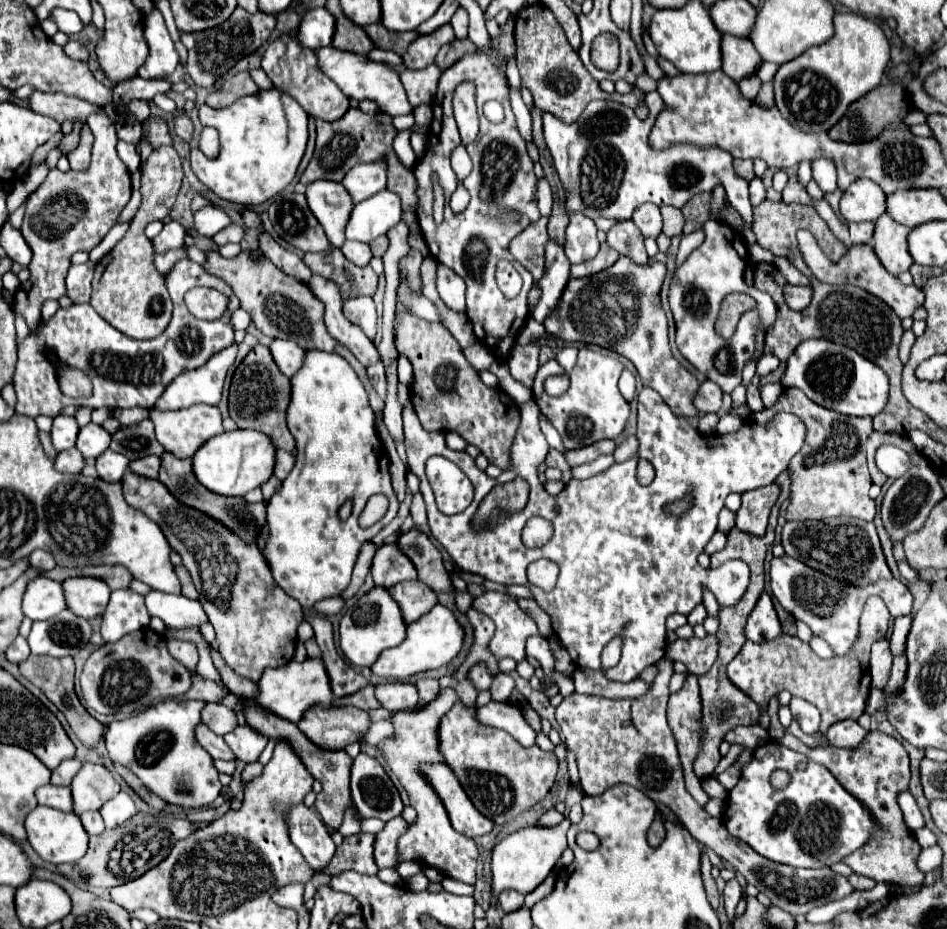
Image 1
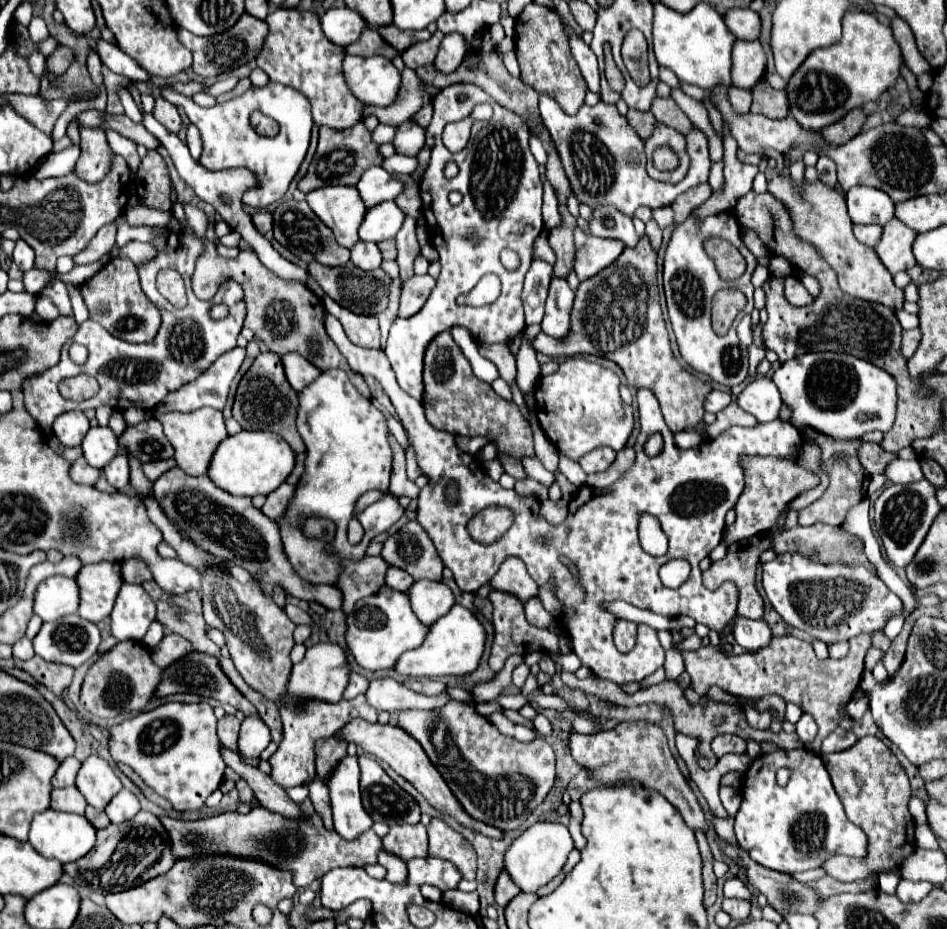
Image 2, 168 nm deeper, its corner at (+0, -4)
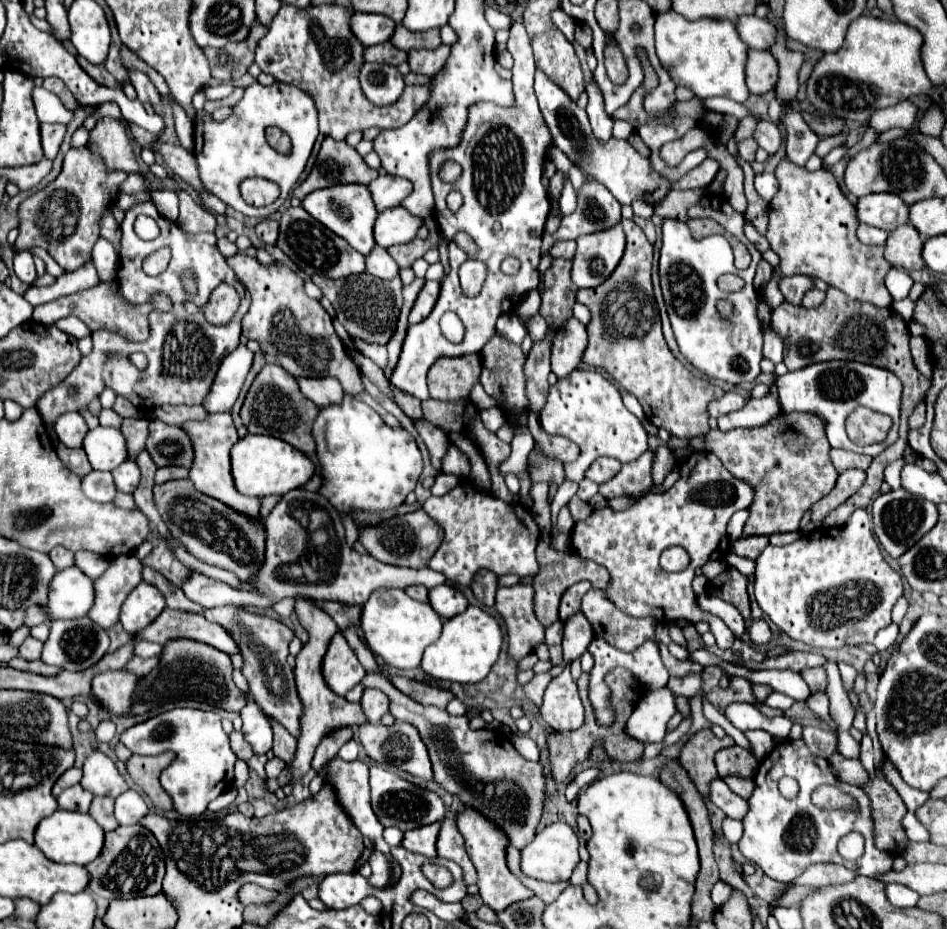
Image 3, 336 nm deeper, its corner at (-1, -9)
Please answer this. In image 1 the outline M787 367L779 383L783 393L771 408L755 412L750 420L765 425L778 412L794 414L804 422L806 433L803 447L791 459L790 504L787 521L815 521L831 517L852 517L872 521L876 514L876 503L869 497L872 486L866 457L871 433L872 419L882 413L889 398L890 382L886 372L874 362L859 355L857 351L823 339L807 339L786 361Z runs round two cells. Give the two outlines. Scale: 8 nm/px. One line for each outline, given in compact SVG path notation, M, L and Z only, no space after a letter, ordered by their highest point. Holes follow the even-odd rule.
M807 339L797 345L797 349L786 362L787 367L781 374L778 384L784 389L798 388L798 390L802 390L805 396L818 406L851 417L871 419L876 418L885 409L890 391L890 382L886 372L851 348L823 339Z
M786 388L773 407L755 412L750 420L765 425L778 412L794 414L806 428L803 447L788 466L791 494L786 520L815 521L831 517L874 520L876 503L869 497L872 480L866 457L866 447L874 431L872 419L839 414L818 406L798 388Z

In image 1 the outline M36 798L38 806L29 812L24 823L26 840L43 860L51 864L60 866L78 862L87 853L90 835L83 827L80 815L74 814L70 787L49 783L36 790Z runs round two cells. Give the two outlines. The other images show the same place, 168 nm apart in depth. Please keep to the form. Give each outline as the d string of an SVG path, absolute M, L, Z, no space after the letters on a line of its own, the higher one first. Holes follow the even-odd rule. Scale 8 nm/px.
M50 783L36 790L38 805L56 808L62 812L74 812L74 802L70 787L53 786Z
M38 805L29 812L24 826L26 840L31 843L33 850L51 864L60 866L78 862L87 853L90 835L83 827L80 815L74 812L67 813L49 806Z

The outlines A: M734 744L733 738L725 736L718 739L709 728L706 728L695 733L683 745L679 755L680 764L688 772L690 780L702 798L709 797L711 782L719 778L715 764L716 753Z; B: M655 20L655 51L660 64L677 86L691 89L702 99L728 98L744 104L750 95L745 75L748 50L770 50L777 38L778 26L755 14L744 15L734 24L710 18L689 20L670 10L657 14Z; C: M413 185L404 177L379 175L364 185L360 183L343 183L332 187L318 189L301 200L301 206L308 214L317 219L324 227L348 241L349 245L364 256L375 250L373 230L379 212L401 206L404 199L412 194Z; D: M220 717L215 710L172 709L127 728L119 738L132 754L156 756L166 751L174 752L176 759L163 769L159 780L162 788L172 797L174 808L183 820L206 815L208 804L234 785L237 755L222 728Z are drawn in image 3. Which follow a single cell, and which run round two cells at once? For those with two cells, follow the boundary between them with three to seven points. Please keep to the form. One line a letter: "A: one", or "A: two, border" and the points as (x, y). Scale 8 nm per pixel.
A: one
B: two, border (736, 24), (735, 29), (737, 33), (749, 48)
C: two, border (369, 185), (368, 190), (378, 212)
D: one

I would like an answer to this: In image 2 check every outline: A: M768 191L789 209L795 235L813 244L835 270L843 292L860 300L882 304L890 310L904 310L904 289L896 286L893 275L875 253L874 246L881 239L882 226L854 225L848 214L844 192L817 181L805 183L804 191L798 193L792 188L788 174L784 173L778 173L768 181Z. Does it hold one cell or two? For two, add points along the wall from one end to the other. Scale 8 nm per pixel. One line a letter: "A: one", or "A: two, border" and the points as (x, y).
A: two, border (854, 225), (851, 228), (853, 234), (863, 244), (873, 247)

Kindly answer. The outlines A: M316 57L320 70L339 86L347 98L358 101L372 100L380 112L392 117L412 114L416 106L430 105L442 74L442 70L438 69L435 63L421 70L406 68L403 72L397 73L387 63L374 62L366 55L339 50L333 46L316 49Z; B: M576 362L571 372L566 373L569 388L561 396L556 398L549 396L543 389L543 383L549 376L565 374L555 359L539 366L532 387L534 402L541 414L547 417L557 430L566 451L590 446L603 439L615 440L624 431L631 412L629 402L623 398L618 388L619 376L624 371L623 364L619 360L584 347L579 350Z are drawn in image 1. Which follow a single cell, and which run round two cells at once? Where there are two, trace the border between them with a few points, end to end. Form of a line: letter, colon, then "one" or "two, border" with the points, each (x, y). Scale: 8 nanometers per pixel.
A: two, border (400, 73), (400, 82), (406, 98), (413, 108)
B: one

